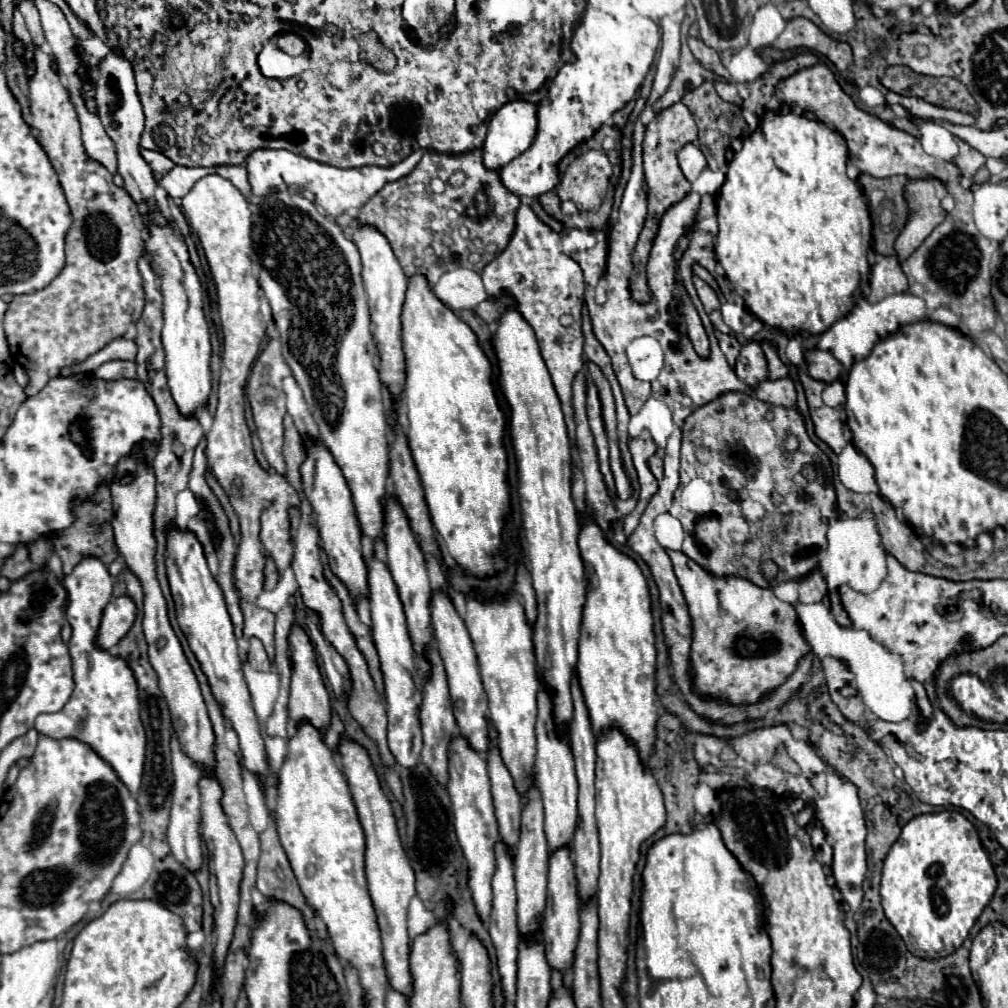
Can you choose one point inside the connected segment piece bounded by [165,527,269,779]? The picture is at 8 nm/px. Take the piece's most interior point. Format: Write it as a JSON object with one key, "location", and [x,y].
{"location":[201,612]}

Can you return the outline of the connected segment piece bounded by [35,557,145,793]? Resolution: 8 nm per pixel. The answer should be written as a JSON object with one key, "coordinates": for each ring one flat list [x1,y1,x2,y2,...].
{"coordinates":[[87,557,87,561,81,561,73,569,73,573,63,579,63,585,69,591,69,603,65,613,67,621,73,627,69,651,73,657,75,689,61,711,41,713,35,719,35,729,53,739,75,737,91,745,93,751,99,753,117,771,127,789,131,793,137,793,145,761,145,729,139,719,137,681,129,663,123,657,111,655,95,643,103,609,111,599,113,579,101,561,95,561,95,557]]}

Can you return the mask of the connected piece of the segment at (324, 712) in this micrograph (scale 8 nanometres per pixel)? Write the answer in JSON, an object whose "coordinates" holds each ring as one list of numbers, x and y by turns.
{"coordinates":[[299,625,291,627,291,633,287,637,289,641,289,653,291,653,291,701,289,701,289,717,295,723,301,723,303,719,307,719,311,725,315,725,319,731,323,731,323,727,329,723,331,717,331,705,329,705,329,693,325,689,319,665,317,665,317,653,313,643,309,641,305,629,301,629]]}

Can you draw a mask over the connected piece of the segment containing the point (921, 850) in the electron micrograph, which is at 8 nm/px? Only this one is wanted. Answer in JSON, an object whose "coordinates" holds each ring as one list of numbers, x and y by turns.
{"coordinates":[[959,811,913,817,891,845,881,875,881,903,907,949,921,959,941,959,961,947,997,889,993,865,975,827]]}

